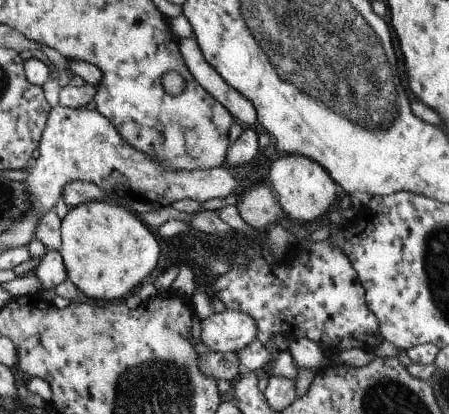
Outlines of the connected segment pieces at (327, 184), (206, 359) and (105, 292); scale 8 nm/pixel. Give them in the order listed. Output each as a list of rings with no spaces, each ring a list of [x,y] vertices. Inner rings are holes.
[[[288,153],[283,156],[279,154],[277,159],[269,162],[268,180],[274,188],[273,192],[280,202],[282,212],[288,218],[306,225],[320,218],[336,200],[337,182],[330,176],[329,171],[316,160],[310,160],[309,157],[300,154]]]
[[[210,352],[199,355],[198,366],[206,376],[212,376],[217,380],[230,380],[235,382],[242,373],[240,358],[236,352],[222,353]]]
[[[119,199],[96,200],[69,208],[61,220],[61,248],[65,267],[74,286],[90,300],[122,301],[133,294],[142,282],[156,270],[162,246],[152,232],[130,214],[128,206]]]

